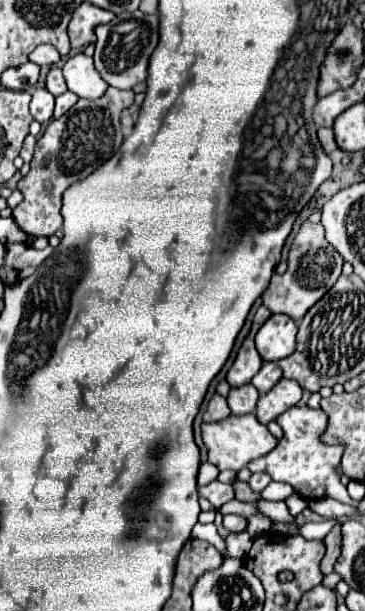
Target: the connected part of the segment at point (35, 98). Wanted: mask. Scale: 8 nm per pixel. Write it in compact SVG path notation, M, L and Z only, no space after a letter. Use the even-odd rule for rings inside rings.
M34 89L32 91L32 101L30 101L30 113L36 121L44 123L52 119L54 111L54 97L46 89Z

